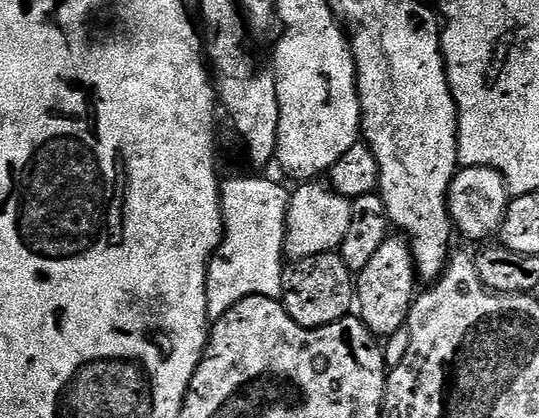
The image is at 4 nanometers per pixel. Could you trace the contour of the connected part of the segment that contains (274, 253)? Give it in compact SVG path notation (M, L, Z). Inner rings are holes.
M238 177L231 181L223 180L222 221L226 231L222 246L218 249L210 264L208 283L208 315L211 322L219 321L232 307L236 307L249 297L281 298L282 270L284 268L284 250L286 248L286 208L290 206L290 193L282 185L269 181L266 177L250 177L246 185Z

